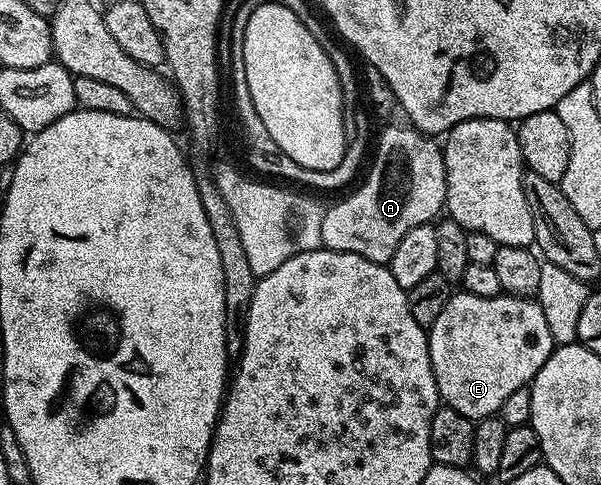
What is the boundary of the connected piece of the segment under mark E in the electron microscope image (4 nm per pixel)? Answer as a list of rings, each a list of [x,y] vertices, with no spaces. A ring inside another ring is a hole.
[[[506,293],[497,297],[452,294],[441,317],[433,321],[427,344],[440,400],[472,421],[502,412],[506,399],[530,384],[557,346],[539,302]]]

